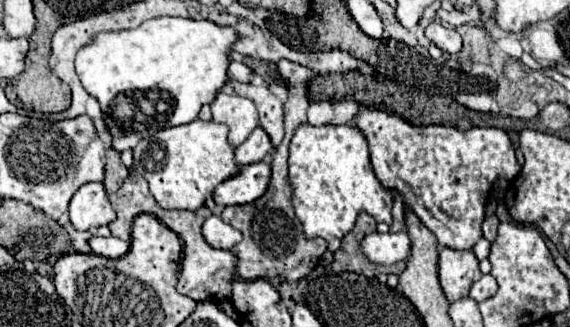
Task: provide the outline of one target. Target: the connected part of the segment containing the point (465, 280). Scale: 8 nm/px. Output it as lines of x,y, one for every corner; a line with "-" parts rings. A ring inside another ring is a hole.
441,249
439,253
439,283
445,291
445,297
453,303
459,297
467,297
469,287
481,277
479,261
473,251
455,251

